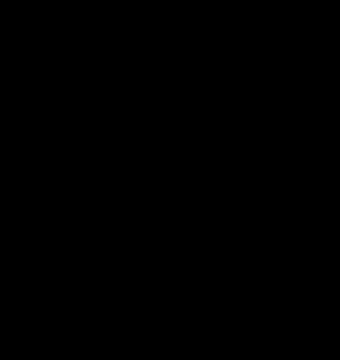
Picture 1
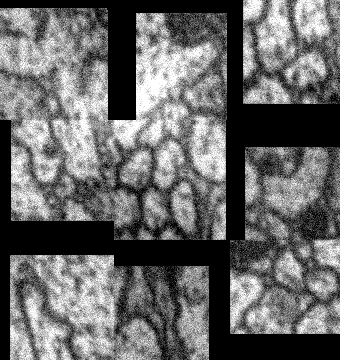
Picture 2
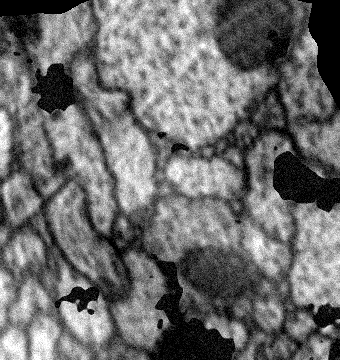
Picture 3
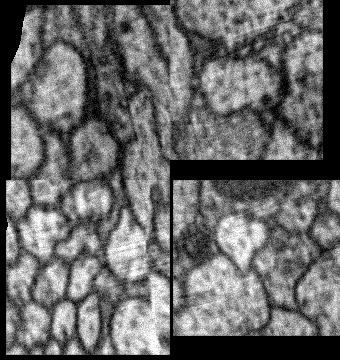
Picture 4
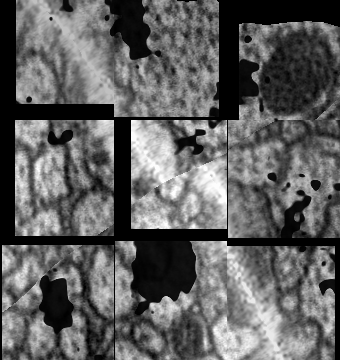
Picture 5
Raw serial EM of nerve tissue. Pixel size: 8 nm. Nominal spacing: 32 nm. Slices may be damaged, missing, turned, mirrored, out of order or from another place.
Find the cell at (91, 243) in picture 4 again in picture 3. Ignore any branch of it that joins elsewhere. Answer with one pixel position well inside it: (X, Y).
(33, 296)

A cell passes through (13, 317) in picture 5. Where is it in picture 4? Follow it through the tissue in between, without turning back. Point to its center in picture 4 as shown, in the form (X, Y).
(36, 326)

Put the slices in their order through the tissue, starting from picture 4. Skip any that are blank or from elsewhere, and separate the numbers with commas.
4, 3, 2, 5

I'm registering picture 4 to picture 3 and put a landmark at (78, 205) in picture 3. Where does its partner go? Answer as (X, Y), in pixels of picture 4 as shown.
(149, 119)

